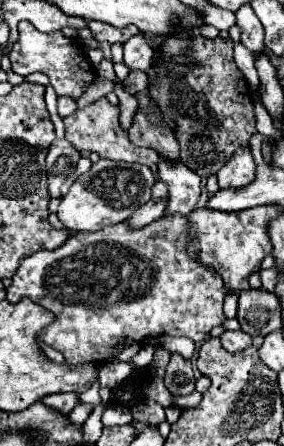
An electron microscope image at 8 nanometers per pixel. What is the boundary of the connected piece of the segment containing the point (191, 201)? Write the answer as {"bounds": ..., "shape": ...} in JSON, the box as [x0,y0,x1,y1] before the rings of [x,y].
{"bounds":[158,159,200,217],"shape":[[[166,159],[158,163],[158,177],[168,185],[166,215],[182,213],[182,217],[188,217],[200,199],[200,177],[184,163],[170,163]]]}

